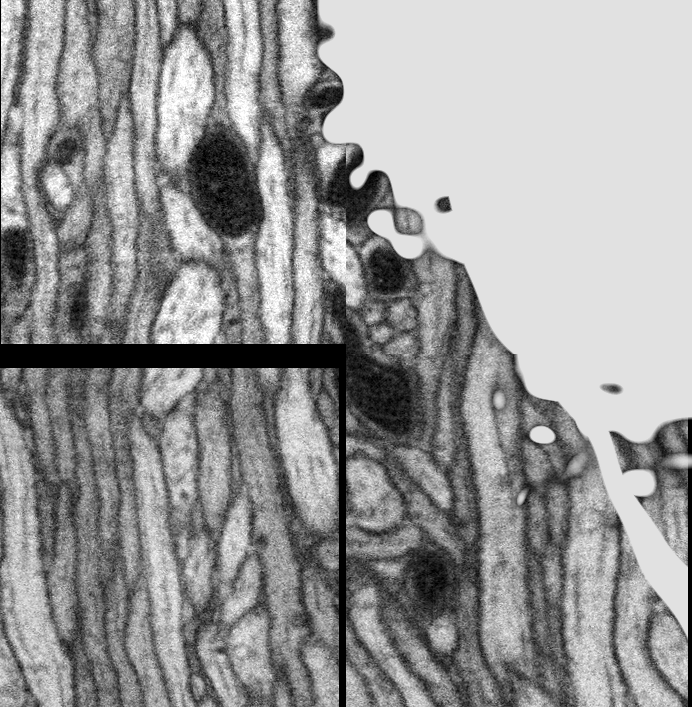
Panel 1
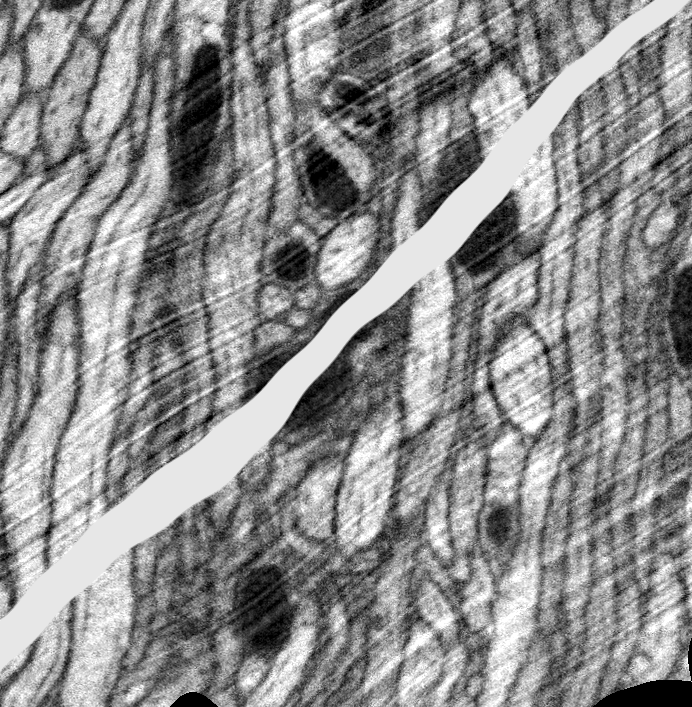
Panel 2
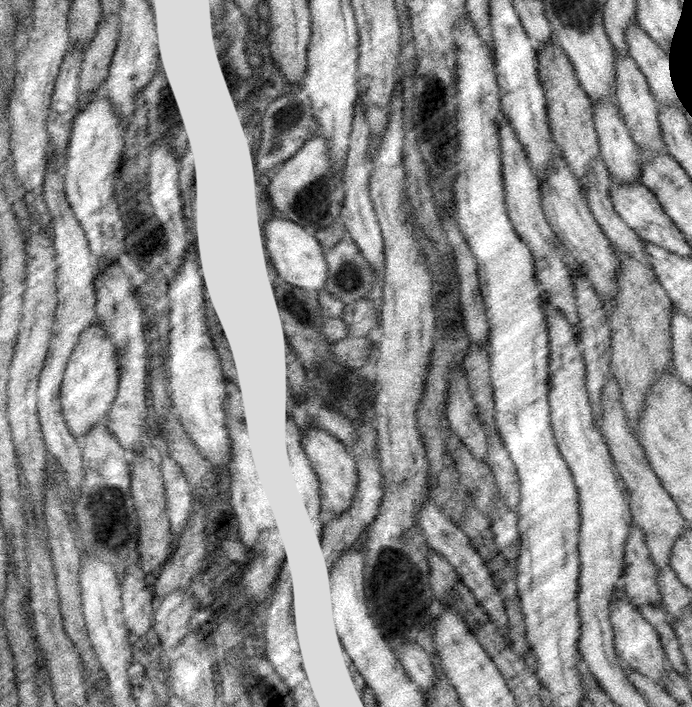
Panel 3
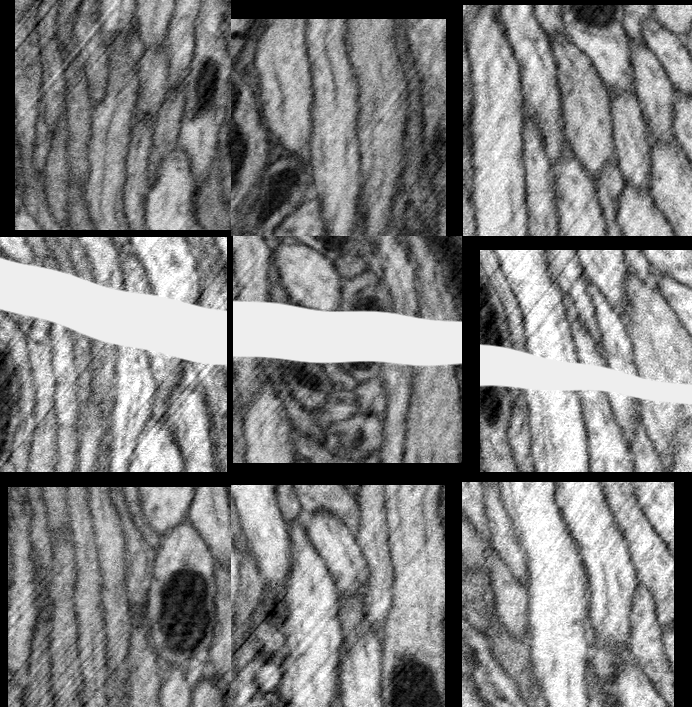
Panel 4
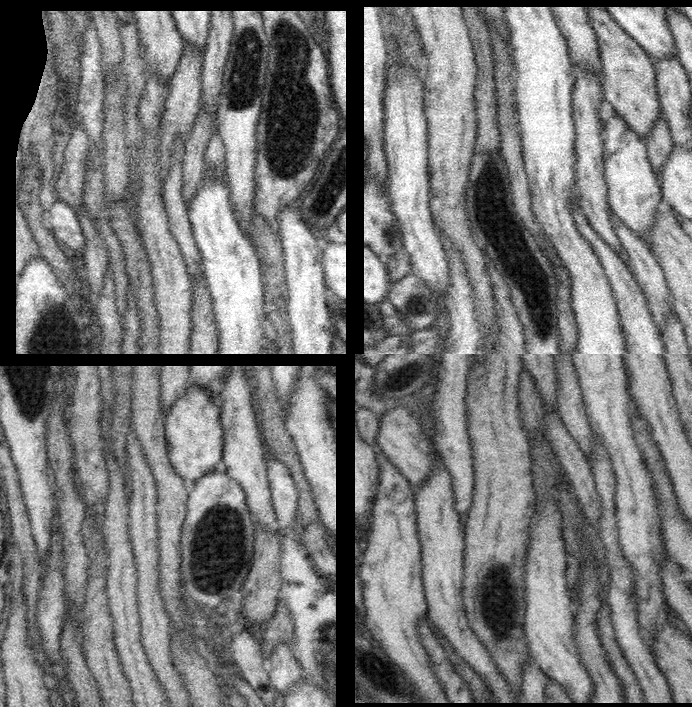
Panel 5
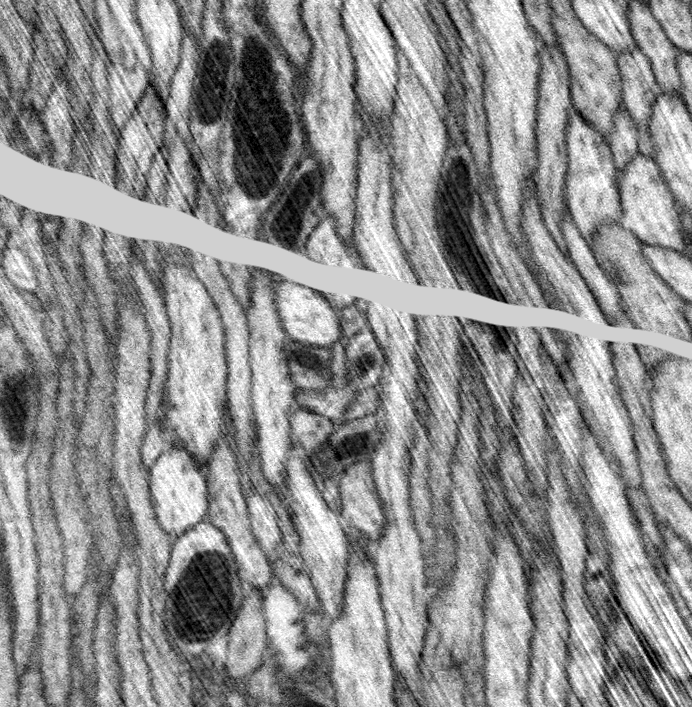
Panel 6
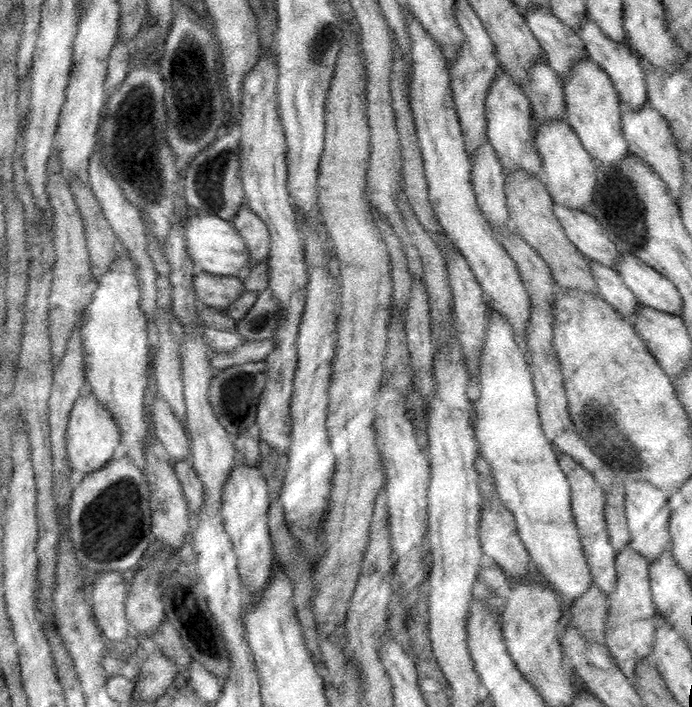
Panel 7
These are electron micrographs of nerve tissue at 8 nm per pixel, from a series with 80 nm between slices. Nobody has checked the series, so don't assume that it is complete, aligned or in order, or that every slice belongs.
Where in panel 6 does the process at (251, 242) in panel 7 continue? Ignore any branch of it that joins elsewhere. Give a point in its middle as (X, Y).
(323, 246)

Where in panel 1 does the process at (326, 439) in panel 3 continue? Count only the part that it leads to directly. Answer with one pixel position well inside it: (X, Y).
(376, 506)

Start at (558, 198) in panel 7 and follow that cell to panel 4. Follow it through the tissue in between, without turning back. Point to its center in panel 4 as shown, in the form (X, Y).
(642, 227)

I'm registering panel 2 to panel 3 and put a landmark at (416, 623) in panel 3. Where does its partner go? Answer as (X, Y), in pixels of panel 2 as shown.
(245, 644)

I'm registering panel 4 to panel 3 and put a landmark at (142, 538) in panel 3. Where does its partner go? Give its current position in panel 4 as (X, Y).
(218, 630)

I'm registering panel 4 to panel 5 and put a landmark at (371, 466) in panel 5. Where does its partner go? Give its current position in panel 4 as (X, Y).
(293, 552)

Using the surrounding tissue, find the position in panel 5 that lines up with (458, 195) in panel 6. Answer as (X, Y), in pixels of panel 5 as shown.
(490, 177)

